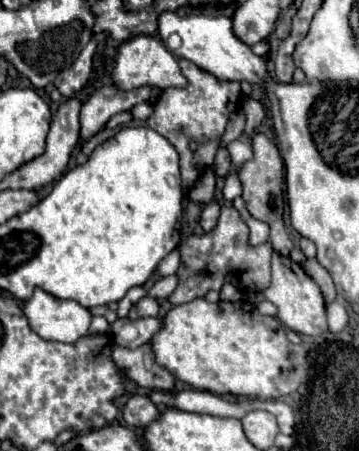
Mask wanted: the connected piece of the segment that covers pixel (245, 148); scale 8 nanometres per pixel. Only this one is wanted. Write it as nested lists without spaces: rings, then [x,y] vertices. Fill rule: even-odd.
[[[235,140],[235,142],[229,142],[227,144],[227,150],[231,154],[231,160],[235,166],[241,166],[243,162],[251,160],[253,158],[253,150],[251,150],[251,144],[249,142],[243,142],[243,140]]]

